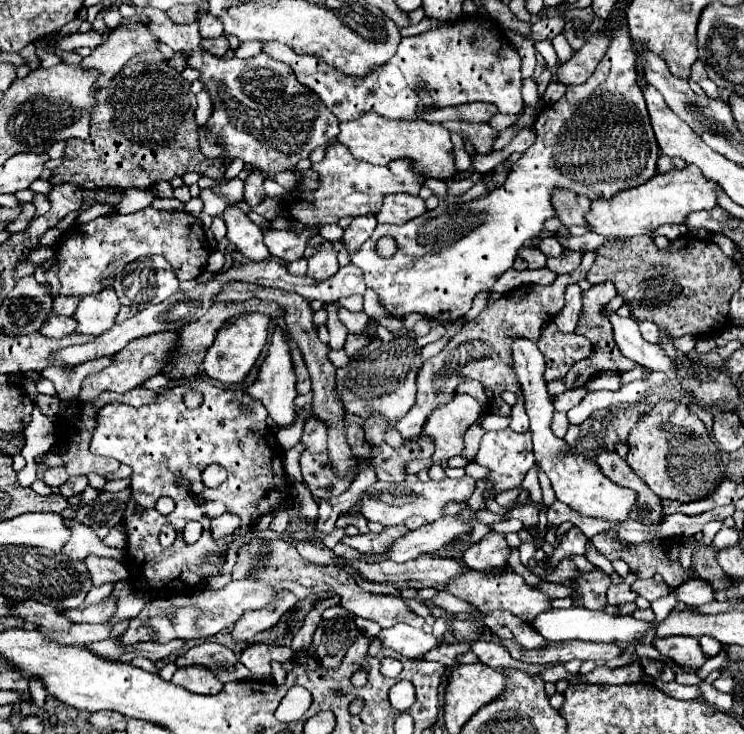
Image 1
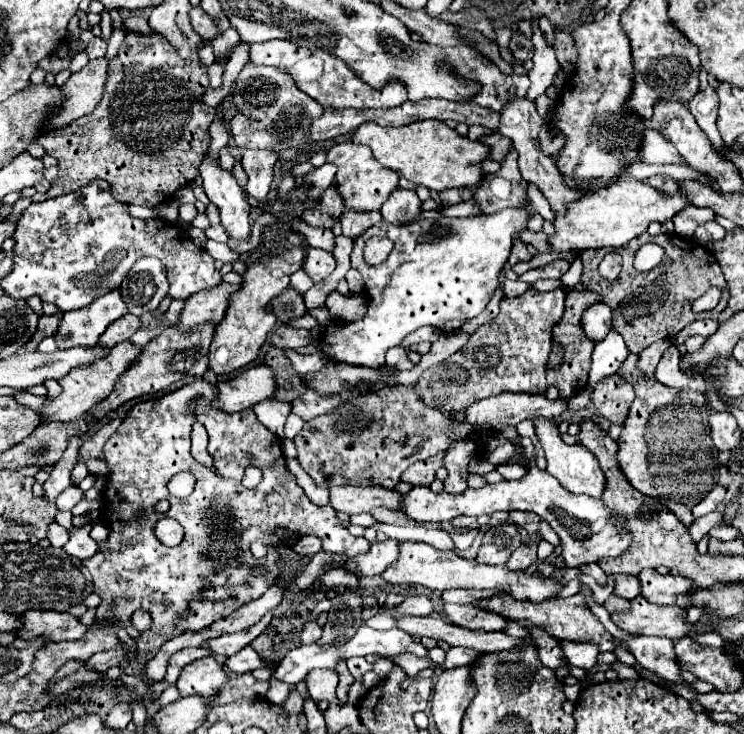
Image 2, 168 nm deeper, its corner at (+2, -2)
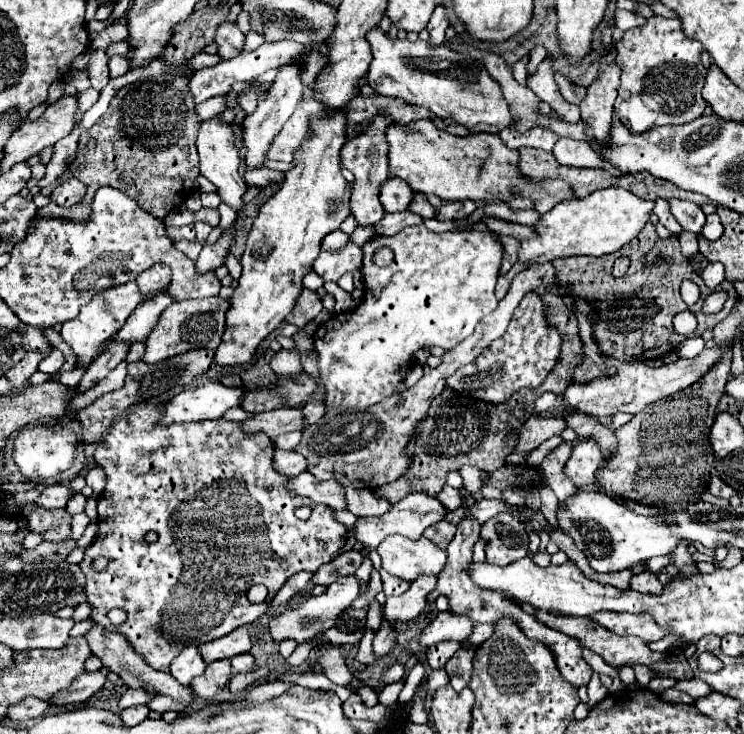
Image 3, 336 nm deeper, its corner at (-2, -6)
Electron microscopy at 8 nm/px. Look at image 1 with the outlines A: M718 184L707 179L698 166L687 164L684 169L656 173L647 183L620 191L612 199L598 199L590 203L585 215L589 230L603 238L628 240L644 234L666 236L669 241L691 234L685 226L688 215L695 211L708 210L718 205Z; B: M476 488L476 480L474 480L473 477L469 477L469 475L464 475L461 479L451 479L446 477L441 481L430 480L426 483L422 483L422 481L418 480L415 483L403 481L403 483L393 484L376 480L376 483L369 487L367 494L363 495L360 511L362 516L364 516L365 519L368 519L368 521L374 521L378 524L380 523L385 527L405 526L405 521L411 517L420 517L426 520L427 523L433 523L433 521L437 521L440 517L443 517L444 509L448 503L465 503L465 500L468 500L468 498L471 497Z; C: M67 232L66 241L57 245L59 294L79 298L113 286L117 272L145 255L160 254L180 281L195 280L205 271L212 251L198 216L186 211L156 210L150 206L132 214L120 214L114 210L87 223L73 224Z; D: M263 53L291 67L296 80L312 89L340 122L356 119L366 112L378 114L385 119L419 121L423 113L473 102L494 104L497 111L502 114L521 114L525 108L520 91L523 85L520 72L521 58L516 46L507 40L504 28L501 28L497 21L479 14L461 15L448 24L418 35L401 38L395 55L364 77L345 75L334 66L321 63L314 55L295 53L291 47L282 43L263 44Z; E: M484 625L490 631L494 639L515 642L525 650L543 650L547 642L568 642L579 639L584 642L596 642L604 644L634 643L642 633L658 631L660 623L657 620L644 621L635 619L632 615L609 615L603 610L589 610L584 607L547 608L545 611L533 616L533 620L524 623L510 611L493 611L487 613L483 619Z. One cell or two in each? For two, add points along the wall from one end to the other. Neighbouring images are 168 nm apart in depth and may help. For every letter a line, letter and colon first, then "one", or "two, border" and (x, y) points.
A: two, border (684, 223), (661, 224), (651, 232)
B: one
C: one
D: one
E: two, border (529, 623), (537, 632), (547, 641)

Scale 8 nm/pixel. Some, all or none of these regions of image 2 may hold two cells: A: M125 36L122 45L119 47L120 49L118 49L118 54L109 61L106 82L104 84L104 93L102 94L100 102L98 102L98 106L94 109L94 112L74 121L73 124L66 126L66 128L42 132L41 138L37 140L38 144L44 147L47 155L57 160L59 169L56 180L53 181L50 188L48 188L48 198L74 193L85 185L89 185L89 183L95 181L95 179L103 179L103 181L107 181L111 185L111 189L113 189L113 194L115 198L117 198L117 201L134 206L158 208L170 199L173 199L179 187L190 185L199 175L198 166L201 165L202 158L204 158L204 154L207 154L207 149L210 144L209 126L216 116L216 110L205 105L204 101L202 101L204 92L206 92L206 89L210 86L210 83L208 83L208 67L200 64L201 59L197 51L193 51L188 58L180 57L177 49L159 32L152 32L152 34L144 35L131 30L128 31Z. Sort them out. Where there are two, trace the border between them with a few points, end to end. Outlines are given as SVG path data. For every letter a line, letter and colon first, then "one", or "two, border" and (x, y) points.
A: one

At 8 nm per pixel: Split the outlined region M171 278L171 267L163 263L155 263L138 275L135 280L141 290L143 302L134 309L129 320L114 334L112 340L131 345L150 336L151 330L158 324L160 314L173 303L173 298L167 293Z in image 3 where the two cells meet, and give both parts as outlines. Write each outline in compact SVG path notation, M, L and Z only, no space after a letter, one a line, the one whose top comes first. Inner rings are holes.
M155 263L152 267L142 271L135 280L141 290L143 301L155 298L155 294L161 290L168 290L171 278L171 267L163 263Z
M161 290L155 294L155 298L140 302L137 309L130 314L122 329L114 334L112 340L123 341L127 345L145 340L150 336L151 330L158 324L160 314L173 303L167 290Z

